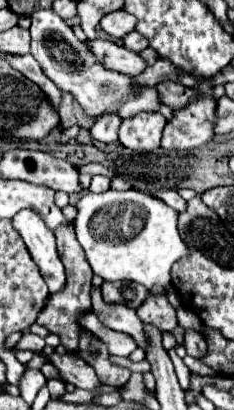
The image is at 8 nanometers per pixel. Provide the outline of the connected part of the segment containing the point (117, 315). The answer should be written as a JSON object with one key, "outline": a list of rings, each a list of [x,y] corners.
{"outline":[[[92,285],[92,311],[96,313],[100,323],[106,325],[108,329],[128,333],[130,337],[136,339],[138,345],[142,345],[142,341],[146,341],[146,337],[142,337],[142,321],[138,319],[136,311],[130,307],[124,307],[120,303],[116,303],[116,305],[106,303],[100,287],[94,287],[94,285]]]}

